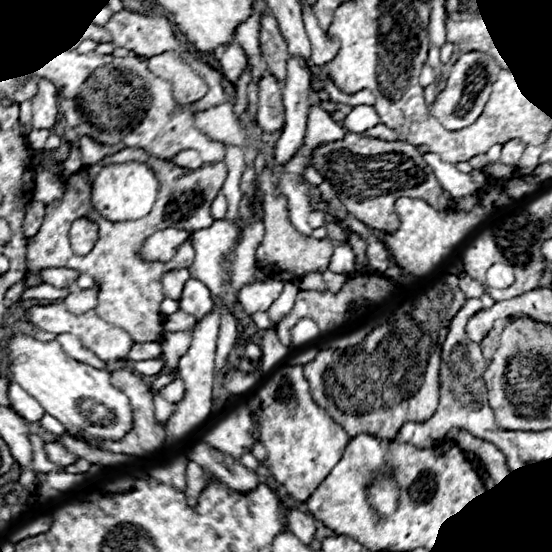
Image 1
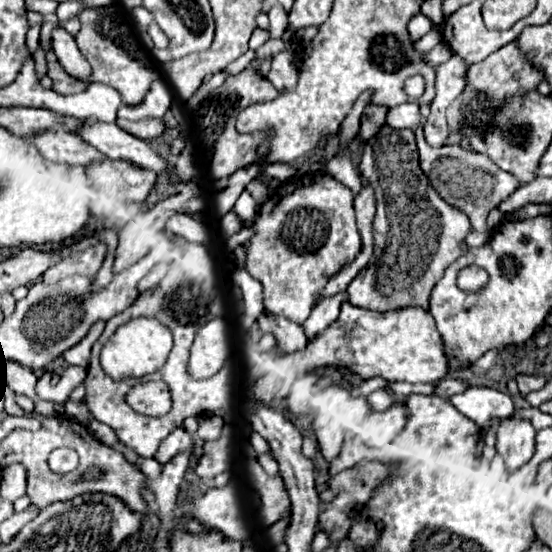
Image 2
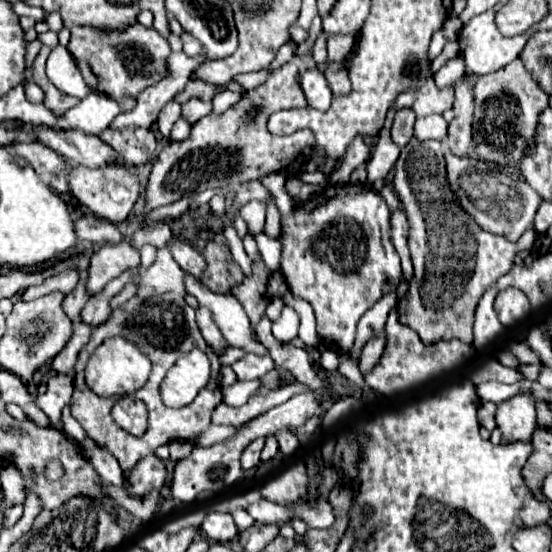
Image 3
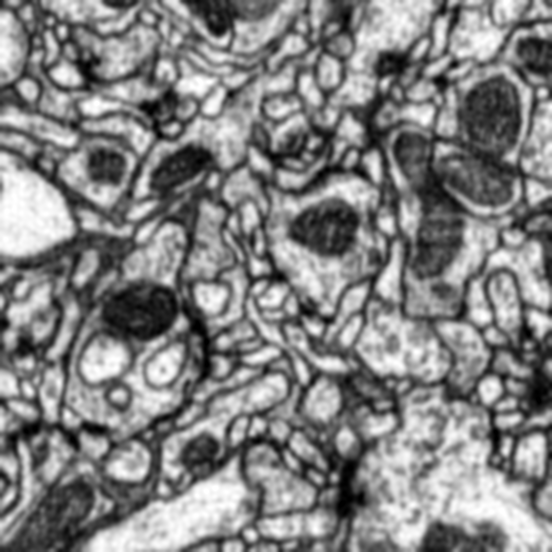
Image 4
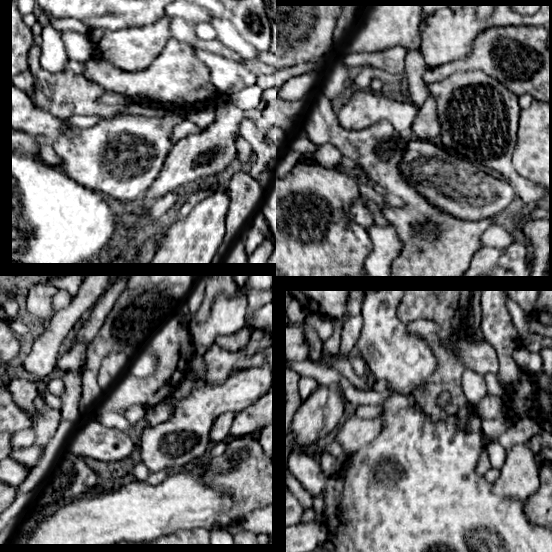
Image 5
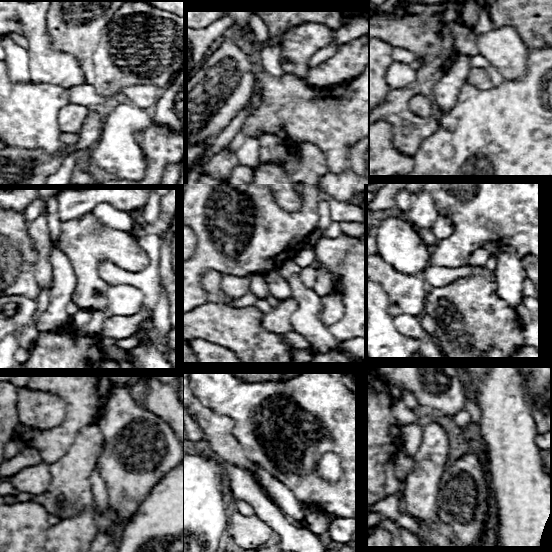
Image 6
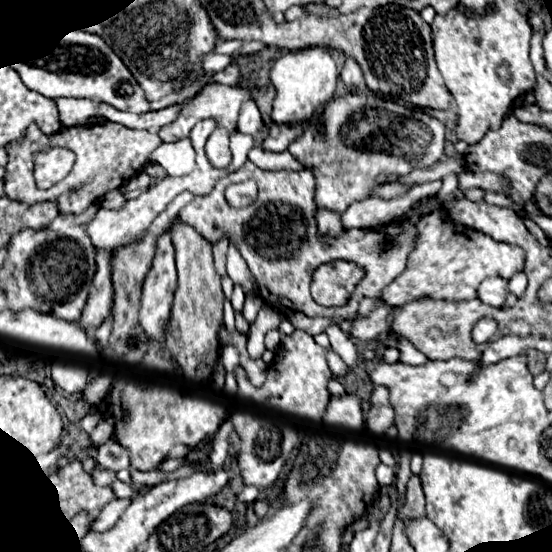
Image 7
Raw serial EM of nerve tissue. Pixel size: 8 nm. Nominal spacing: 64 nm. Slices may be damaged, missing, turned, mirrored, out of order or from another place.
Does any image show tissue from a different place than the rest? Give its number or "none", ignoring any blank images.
none

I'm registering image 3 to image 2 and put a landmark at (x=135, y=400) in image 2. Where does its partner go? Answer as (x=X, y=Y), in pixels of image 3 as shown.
(x=119, y=417)

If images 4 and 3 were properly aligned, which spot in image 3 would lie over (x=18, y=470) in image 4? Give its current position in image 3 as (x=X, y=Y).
(x=25, y=482)

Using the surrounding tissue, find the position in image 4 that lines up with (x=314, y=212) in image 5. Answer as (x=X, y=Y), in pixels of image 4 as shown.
(x=337, y=223)

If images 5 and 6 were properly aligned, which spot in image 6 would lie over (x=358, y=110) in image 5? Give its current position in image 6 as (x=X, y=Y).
(x=122, y=154)

